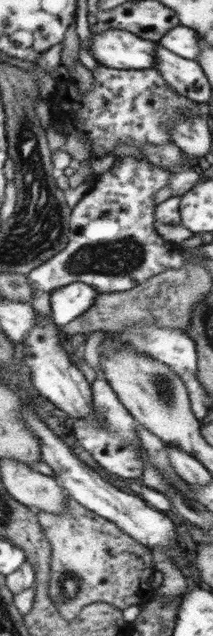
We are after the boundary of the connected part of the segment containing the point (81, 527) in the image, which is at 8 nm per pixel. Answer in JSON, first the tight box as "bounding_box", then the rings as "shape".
{"bounding_box":[36,497,155,620],"shape":[[[70,497],[66,501],[66,512],[54,514],[46,511],[36,511],[42,530],[50,543],[51,548],[51,574],[49,575],[49,595],[51,601],[58,608],[58,612],[67,620],[74,620],[78,613],[86,606],[96,602],[104,602],[121,611],[133,604],[141,606],[151,601],[154,589],[148,583],[155,573],[155,565],[151,549],[131,536],[128,536],[117,524],[107,518],[84,508],[77,500]]]}

